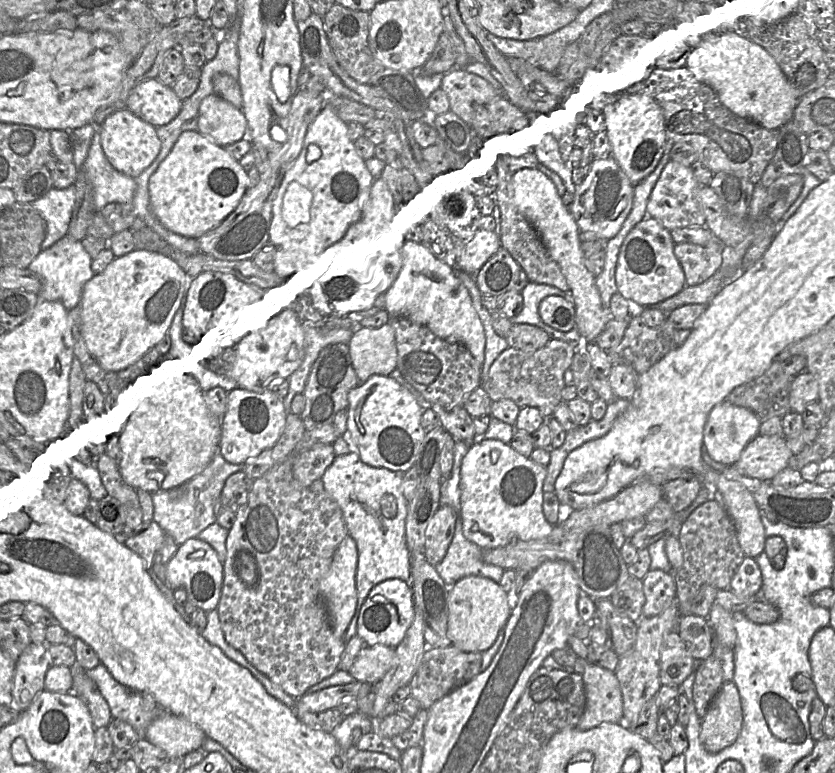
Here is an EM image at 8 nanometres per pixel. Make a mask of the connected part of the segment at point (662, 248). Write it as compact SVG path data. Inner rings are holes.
M647 216L625 238L618 255L615 272L617 291L627 300L645 308L662 302L685 286L683 268L674 254L675 242L670 230Z

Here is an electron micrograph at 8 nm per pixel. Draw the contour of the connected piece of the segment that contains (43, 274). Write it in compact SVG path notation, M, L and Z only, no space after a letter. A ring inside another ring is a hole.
M68 234L50 248L41 251L28 267L42 280L39 299L60 301L68 311L79 306L85 284L95 275L91 269L92 260L81 242L73 240Z

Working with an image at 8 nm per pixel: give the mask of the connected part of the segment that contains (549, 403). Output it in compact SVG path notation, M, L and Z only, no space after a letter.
M550 338L547 344L535 351L524 351L512 346L502 351L489 368L485 391L493 401L510 399L519 407L531 406L549 419L557 406L564 402L561 396L565 372L571 366L574 348L565 341Z

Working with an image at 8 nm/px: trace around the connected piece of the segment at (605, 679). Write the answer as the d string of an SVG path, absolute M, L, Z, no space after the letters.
M572 635L567 644L580 660L586 662L582 673L586 707L577 726L583 731L602 723L620 723L623 719L623 697L615 671L599 667L589 661L587 642Z

